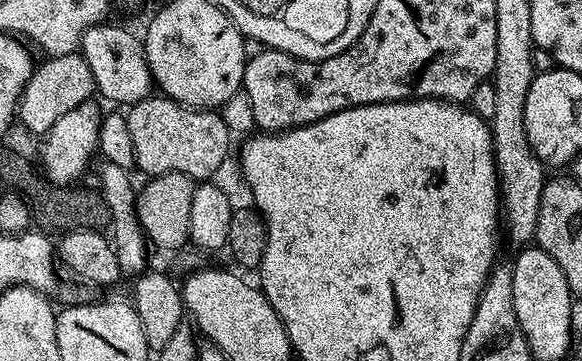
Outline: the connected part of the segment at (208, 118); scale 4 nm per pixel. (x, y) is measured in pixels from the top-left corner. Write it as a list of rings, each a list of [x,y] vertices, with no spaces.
[[[151,96],[129,107],[125,116],[128,132],[132,132],[132,148],[136,148],[135,167],[146,176],[180,172],[195,180],[213,179],[230,150],[230,130],[218,114],[210,108],[184,106],[165,96]]]

